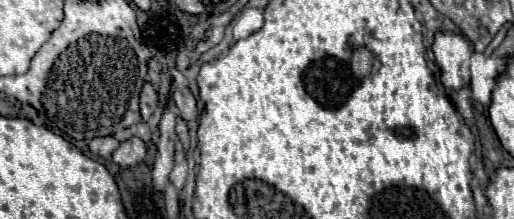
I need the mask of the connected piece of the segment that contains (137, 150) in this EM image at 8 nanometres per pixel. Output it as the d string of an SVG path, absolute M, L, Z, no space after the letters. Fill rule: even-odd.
M131 137L119 145L119 149L113 153L113 161L123 167L133 167L145 159L145 143L139 137Z

